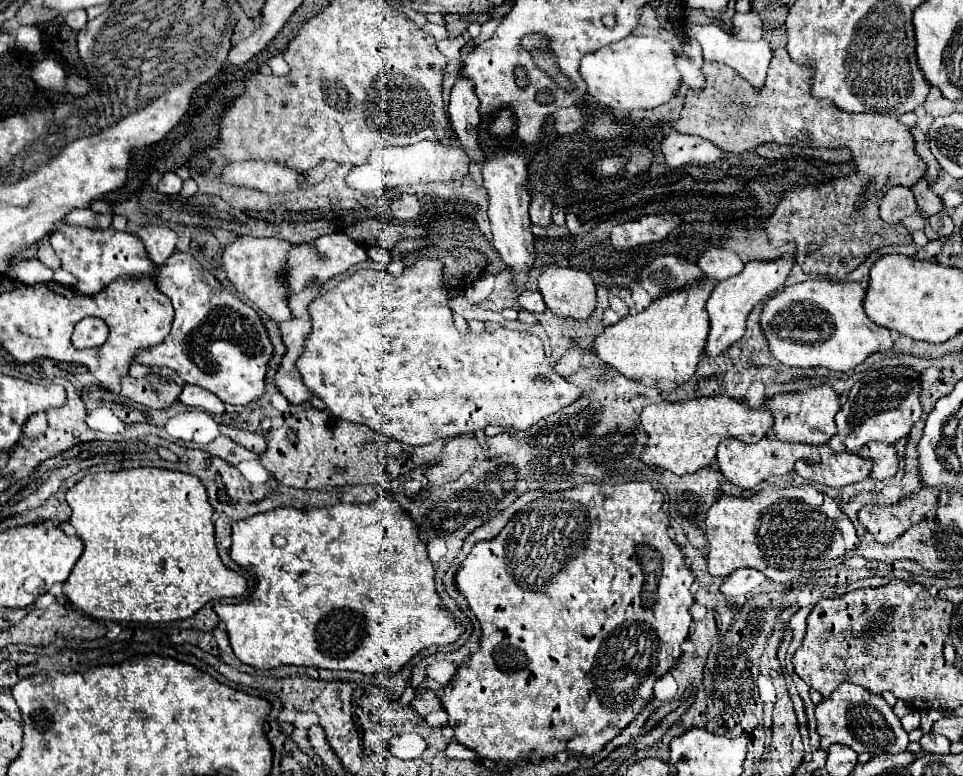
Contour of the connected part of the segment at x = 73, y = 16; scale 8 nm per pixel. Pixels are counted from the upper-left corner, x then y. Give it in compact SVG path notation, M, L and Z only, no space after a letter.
M72 10L72 12L66 14L64 20L66 20L66 24L68 24L70 30L80 30L80 28L84 28L86 22L88 22L84 10Z

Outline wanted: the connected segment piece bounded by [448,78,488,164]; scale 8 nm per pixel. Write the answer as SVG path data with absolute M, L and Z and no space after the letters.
M466 78L456 80L452 94L450 94L448 114L450 114L452 130L458 138L458 142L462 144L464 152L470 156L470 160L476 164L486 162L488 154L484 150L480 150L478 132L476 132L476 128L480 124L478 98L476 98L476 94L472 94L472 82L468 82Z

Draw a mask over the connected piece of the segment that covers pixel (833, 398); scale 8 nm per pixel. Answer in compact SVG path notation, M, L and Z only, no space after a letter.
M828 384L808 388L798 394L774 394L764 400L764 406L774 418L774 424L768 432L770 438L776 436L778 440L784 442L804 442L818 446L828 442L828 438L832 438L832 434L836 432L834 416L836 410L840 408L840 402L838 402L838 394Z

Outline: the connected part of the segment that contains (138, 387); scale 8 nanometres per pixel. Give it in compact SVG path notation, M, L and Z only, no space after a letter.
M150 376L146 378L124 378L122 380L122 396L138 402L138 404L144 404L148 408L156 408L156 410L162 410L162 408L170 408L174 402L178 402L178 396L180 396L182 388L176 384L176 382L158 382L158 380L152 380Z

